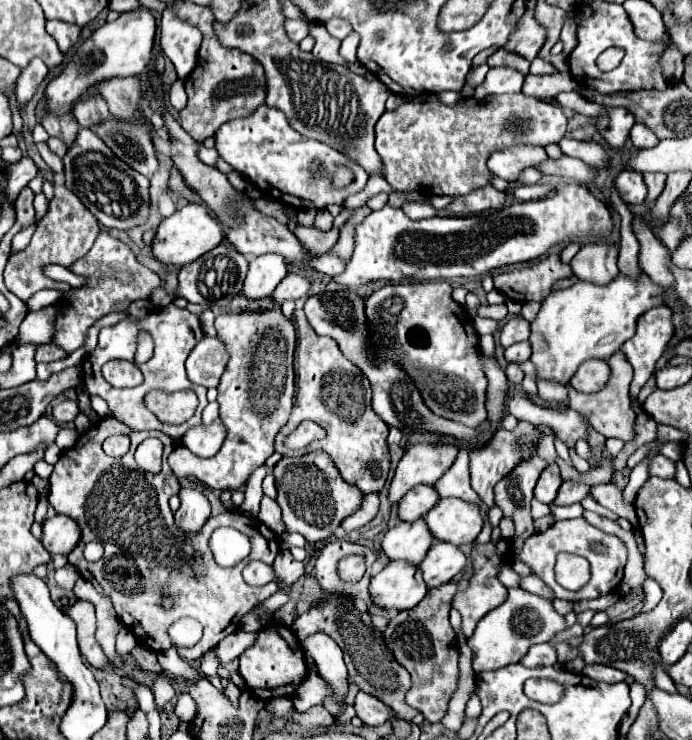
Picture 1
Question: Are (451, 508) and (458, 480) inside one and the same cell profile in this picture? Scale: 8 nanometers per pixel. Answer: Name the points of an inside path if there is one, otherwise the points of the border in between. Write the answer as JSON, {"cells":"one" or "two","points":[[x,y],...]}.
{"cells":"two","points":[[439,499],[448,497],[460,498],[462,501],[477,505],[480,508],[483,516],[482,532],[478,535],[475,542]]}

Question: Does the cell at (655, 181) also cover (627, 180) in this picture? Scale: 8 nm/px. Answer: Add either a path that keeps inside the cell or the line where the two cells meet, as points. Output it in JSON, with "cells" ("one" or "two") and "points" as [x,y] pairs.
{"cells":"two","points":[[643,174],[643,178],[646,182],[648,190],[647,199],[645,200],[646,205]]}

